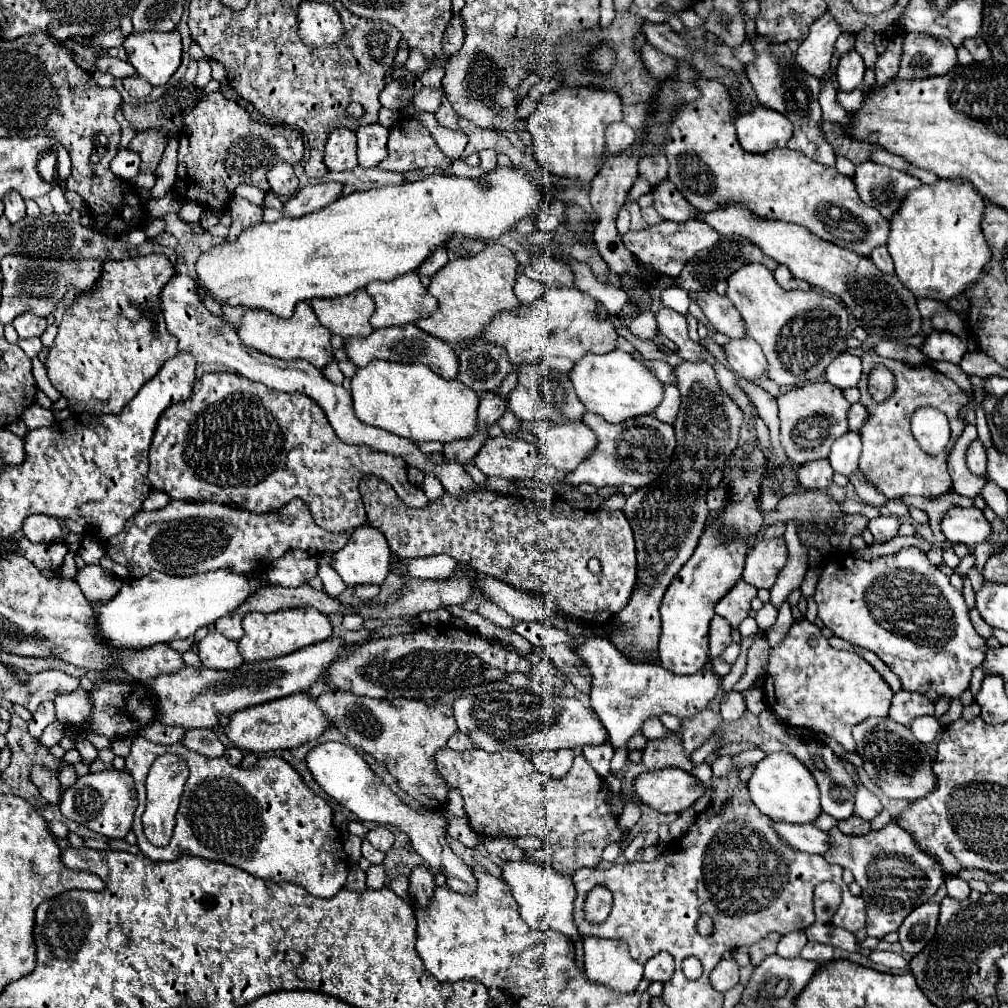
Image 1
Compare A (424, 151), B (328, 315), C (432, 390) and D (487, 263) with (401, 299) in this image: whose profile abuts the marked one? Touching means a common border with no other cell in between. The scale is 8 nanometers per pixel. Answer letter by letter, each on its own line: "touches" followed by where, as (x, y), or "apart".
A: apart
B: touches (374, 307)
C: apart
D: touches (434, 310)

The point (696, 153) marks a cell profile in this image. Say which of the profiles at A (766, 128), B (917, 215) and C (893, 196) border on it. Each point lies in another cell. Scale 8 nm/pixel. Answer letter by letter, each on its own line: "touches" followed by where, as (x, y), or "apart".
A: touches (749, 151)
B: touches (888, 232)
C: touches (865, 203)

